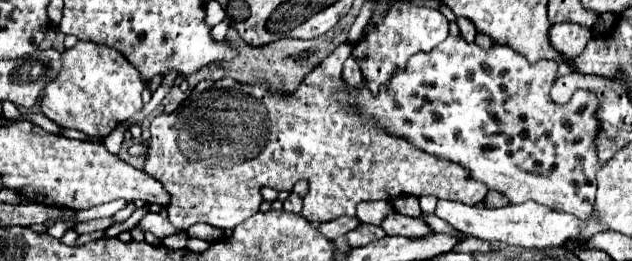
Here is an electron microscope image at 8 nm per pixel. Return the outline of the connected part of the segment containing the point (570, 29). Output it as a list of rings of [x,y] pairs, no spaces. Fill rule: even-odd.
[[[560,23],[550,29],[550,41],[556,51],[564,53],[566,57],[576,57],[590,41],[590,29],[580,27],[576,23]]]

